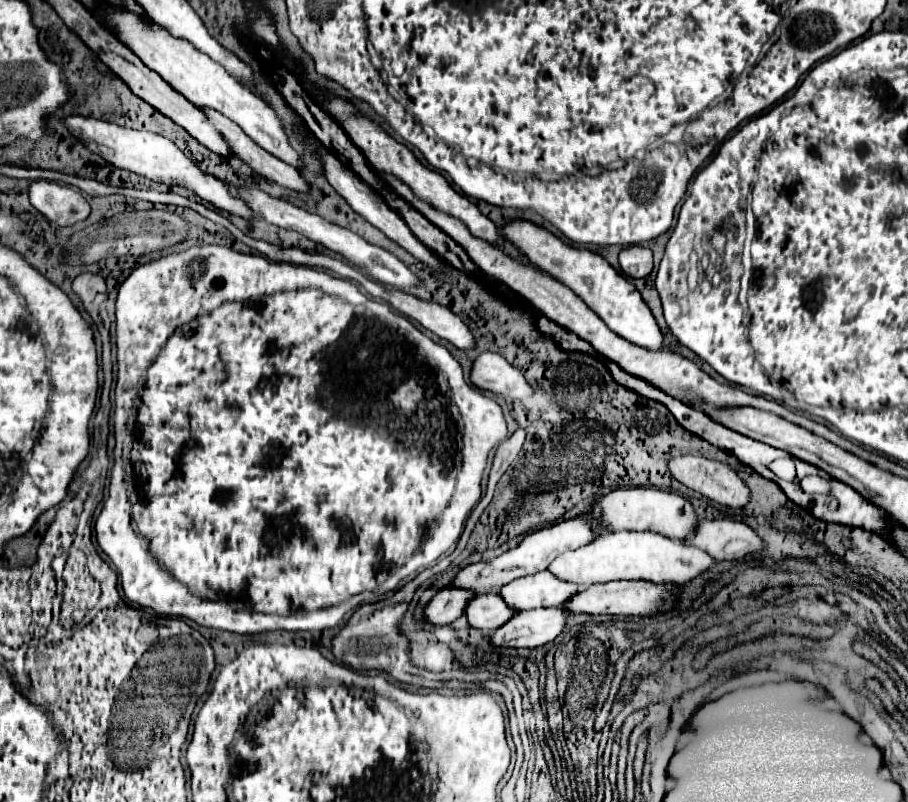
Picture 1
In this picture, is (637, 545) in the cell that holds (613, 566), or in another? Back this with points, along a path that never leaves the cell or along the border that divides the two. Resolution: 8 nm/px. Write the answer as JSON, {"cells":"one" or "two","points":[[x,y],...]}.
{"cells":"one","points":[[625,555]]}

